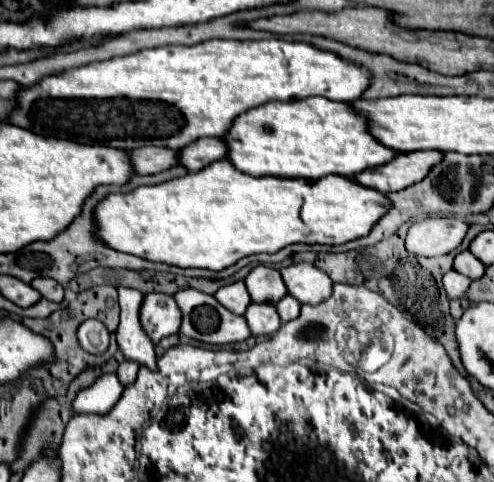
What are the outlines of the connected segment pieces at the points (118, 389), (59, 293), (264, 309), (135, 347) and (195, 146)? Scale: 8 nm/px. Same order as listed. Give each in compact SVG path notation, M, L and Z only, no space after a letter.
M116 373L100 375L90 387L76 393L72 401L72 411L76 413L108 413L120 399L124 387L118 381Z
M38 277L38 279L34 279L30 285L32 285L36 291L40 291L44 299L50 299L50 301L56 301L56 303L60 303L60 301L64 299L64 289L62 289L62 285L56 283L56 281L52 281L52 279L48 279L48 277Z
M250 303L246 319L252 335L272 335L280 327L280 315L272 303Z
M118 287L118 295L120 295L120 327L116 331L116 339L120 351L124 353L126 359L138 361L140 365L146 365L152 371L156 371L154 343L140 323L140 305L144 301L144 295L130 287Z
M204 137L196 139L196 143L190 143L188 147L182 147L178 151L180 155L180 165L190 169L190 171L200 171L212 161L224 159L226 157L226 145L222 139L216 137Z

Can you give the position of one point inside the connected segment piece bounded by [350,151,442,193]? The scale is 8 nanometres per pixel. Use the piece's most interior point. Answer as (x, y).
(407, 168)

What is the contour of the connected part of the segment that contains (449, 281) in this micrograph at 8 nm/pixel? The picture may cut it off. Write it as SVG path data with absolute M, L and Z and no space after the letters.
M448 271L446 275L444 275L444 289L446 289L446 293L448 293L448 297L450 299L456 299L456 297L464 297L466 295L466 291L468 291L468 287L470 287L470 277L466 277L466 275L462 275L462 273L458 273L458 271Z

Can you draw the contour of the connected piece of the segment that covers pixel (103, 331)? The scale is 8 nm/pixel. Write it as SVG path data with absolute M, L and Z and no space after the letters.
M88 319L78 329L78 341L88 353L104 353L108 349L108 329L98 319Z

